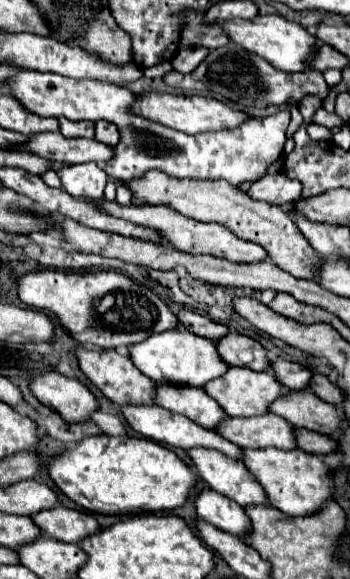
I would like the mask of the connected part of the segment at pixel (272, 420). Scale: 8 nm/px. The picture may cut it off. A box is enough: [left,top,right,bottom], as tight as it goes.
[216,413,296,451]

